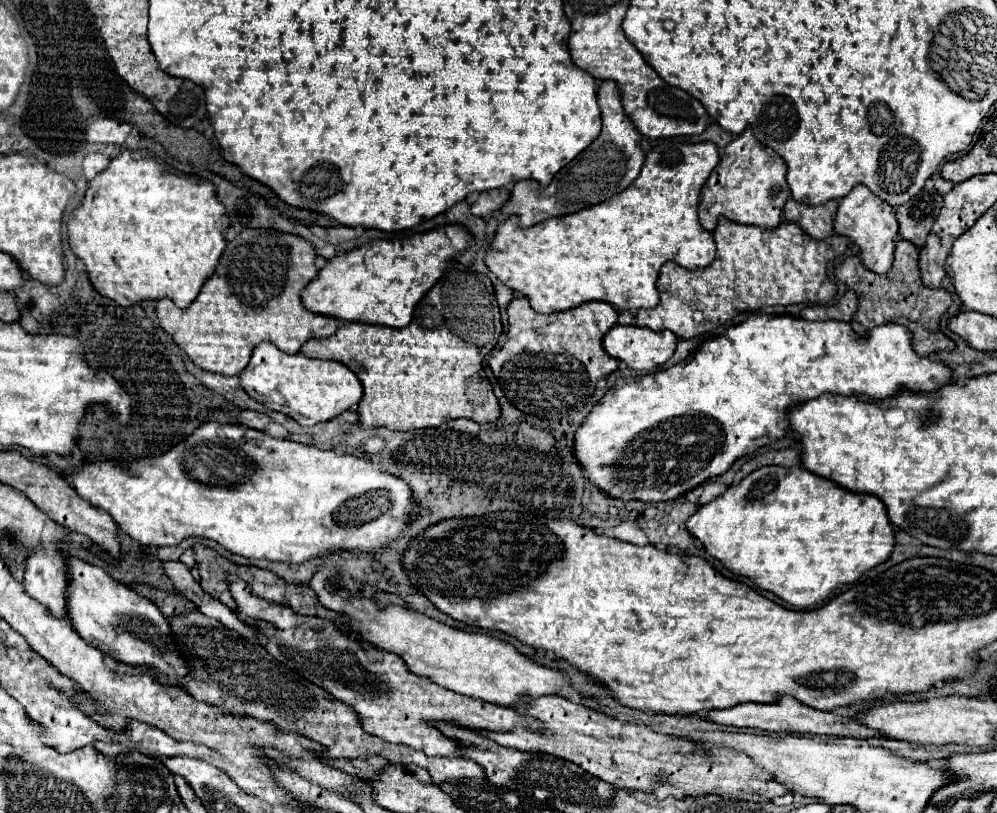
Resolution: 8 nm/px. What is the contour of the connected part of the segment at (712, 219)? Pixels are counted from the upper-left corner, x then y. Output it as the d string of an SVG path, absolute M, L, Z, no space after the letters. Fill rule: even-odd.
M745 130L725 146L721 162L705 182L705 188L701 190L699 220L709 232L713 232L719 216L725 216L739 224L773 230L781 224L781 214L787 198L787 164L781 160L781 156L769 154L755 140L753 132Z

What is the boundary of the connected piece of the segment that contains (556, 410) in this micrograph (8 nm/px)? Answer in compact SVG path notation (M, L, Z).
M517 296L509 304L507 314L509 314L507 340L503 348L489 358L489 366L495 378L499 380L509 404L509 406L503 406L499 422L501 424L533 424L533 428L541 428L541 432L547 434L547 436L539 434L541 444L559 440L559 434L555 434L557 424L553 424L553 432L551 432L551 422L543 426L541 418L563 420L567 416L573 416L575 394L593 394L597 382L619 368L619 360L609 356L603 348L603 336L617 322L617 310L607 302L589 302L589 304L581 304L573 310L565 310L557 314L539 314L539 312L533 312L525 296Z

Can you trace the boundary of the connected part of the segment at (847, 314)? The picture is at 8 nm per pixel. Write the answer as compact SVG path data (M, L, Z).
M847 290L841 300L837 302L839 306L839 320L845 320L849 322L853 318L853 314L857 312L857 294L853 290Z

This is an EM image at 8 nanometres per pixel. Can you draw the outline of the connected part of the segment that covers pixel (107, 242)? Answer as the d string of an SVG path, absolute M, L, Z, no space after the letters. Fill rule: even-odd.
M123 150L121 154L117 154L111 164L99 172L93 182L89 182L89 188L85 192L85 200L83 204L73 212L73 220L69 220L67 224L67 230L69 230L69 244L71 244L71 250L85 262L87 266L87 274L89 274L89 280L93 284L93 288L105 296L105 298L111 298L111 300L129 300L129 302L143 302L143 300L159 300L159 298L171 298L177 308L187 308L195 298L197 298L197 292L201 292L201 284L205 284L205 280L213 274L213 268L217 266L217 260L221 258L221 252L225 250L225 230L231 226L231 220L229 220L229 214L227 214L227 208L225 204L217 198L217 188L213 182L201 178L201 176L193 176L193 174L173 174L173 172L167 172L161 168L161 164L151 158L151 156L141 156L141 150Z

